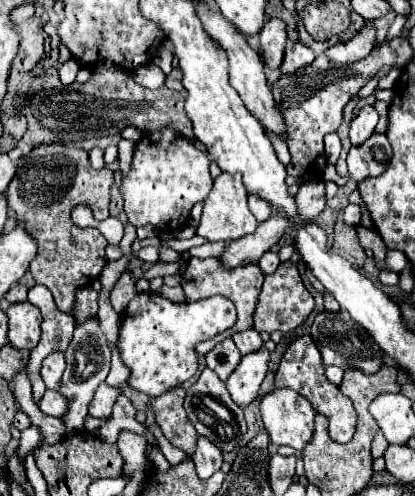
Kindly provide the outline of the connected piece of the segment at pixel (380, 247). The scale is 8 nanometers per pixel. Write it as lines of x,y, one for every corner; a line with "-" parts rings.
360,225
360,227
358,227
358,237
360,237
360,245
362,245
364,249
372,249
374,259
384,261
384,251
386,251
386,245
384,245
382,237
380,237
376,231
366,229
366,227
362,227
362,225

